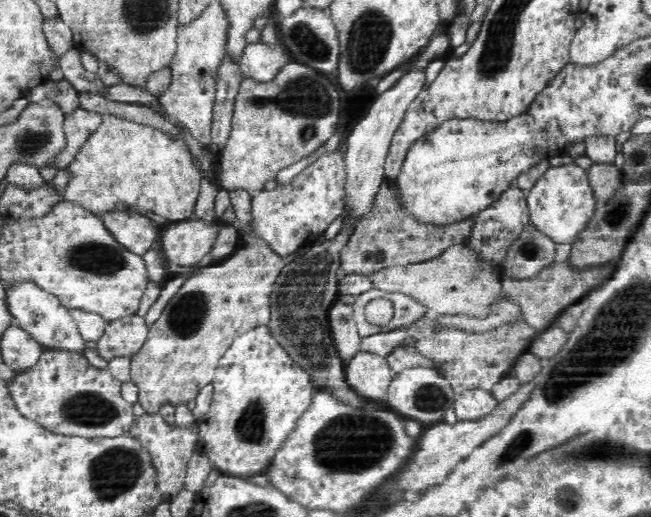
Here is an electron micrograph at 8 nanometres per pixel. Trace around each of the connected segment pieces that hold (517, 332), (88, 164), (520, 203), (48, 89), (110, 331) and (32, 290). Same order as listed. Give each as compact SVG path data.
M426 312L406 326L364 339L362 349L386 359L400 348L411 348L418 356L430 360L431 366L446 377L456 396L459 396L466 389L481 388L490 391L497 382L512 373L516 361L528 352L539 334L521 318L483 331L474 332L464 327L442 325L436 321L435 315Z
M112 111L101 112L99 114L101 118L101 125L98 130L95 130L86 140L77 148L74 158L69 162L66 170L69 174L69 181L64 190L62 200L66 202L71 202L71 204L77 204L81 206L84 210L95 214L96 216L104 216L104 214L110 214L110 212L125 212L128 208L135 208L135 212L145 213L150 212L150 214L158 214L170 221L176 222L186 222L194 219L194 210L196 210L196 204L198 204L198 198L200 198L200 188L201 188L201 176L200 173L194 168L191 163L189 153L179 142L174 142L171 138L168 138L165 134L158 132L154 127L144 126L142 123L134 121L134 119L120 117L117 114L112 113Z
M516 180L510 182L510 188L498 198L496 202L485 212L478 214L478 222L474 228L474 236L470 240L470 247L480 251L486 261L492 261L501 268L505 247L509 245L523 231L523 228L530 223L530 211L527 198L519 188Z
M46 80L33 86L24 97L30 103L37 103L44 99L56 101L67 113L79 107L79 93L70 80Z
M142 316L107 323L106 333L98 342L97 352L105 360L130 359L144 349L150 339L150 326Z
M32 281L16 282L6 288L6 307L12 317L11 324L28 332L45 349L59 349L86 356L88 344L78 333L69 309L53 294L43 290Z

